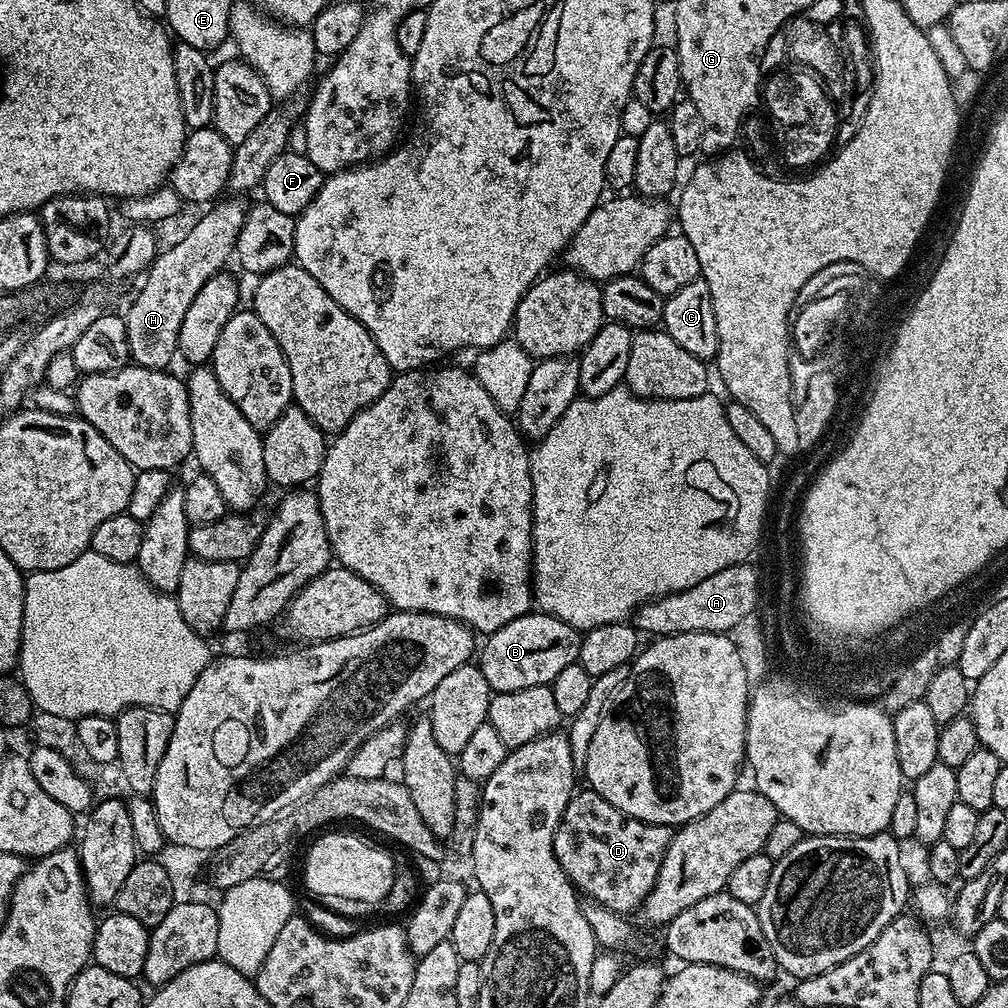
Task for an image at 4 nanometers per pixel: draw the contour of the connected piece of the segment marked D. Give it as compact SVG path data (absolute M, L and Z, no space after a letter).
M583 791L573 794L558 822L552 843L558 866L562 866L577 893L614 912L635 913L658 878L660 863L662 858L666 858L666 850L672 841L673 829L666 824L630 818L622 814L622 810L610 806L610 802L598 793Z

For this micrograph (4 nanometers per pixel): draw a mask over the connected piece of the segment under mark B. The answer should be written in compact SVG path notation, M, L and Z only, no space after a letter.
M533 610L526 616L514 618L514 622L506 622L506 626L485 639L488 640L485 644L483 641L478 652L478 666L493 693L526 690L526 686L551 685L561 670L579 661L580 638L581 633L577 629L558 617Z

